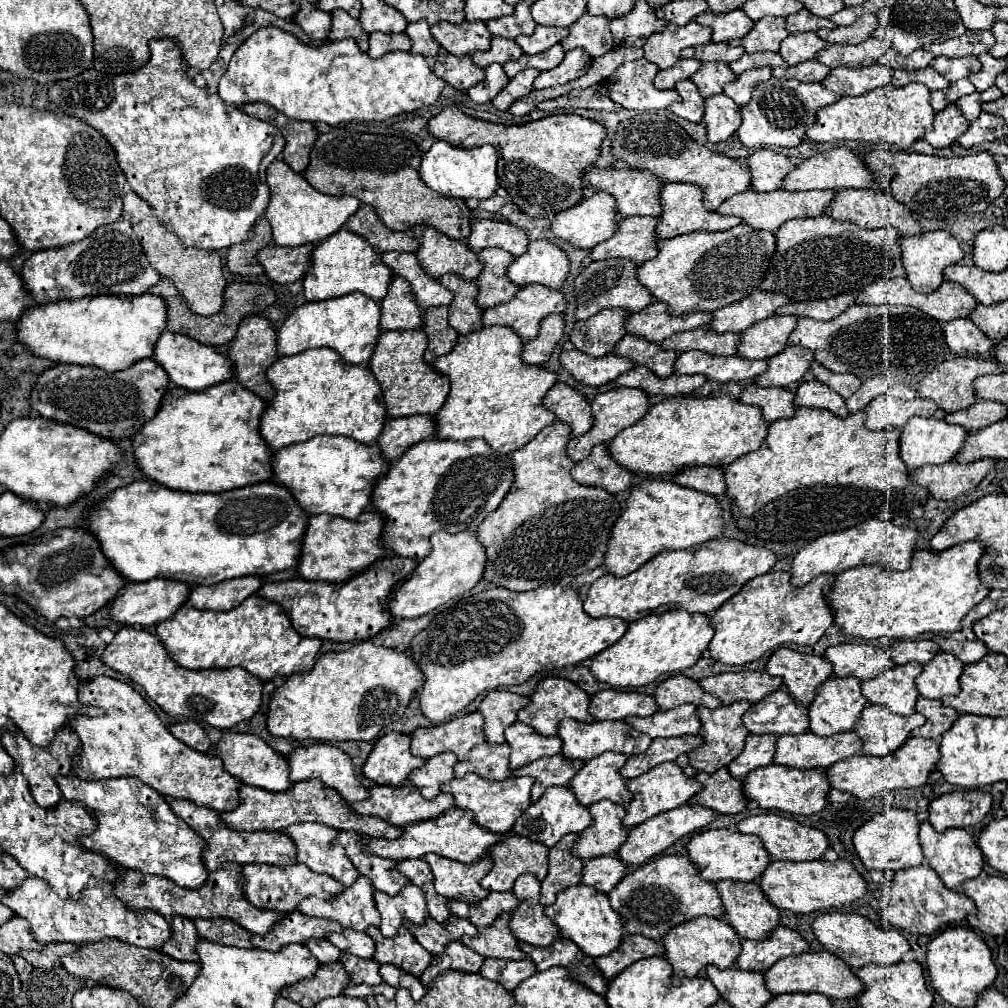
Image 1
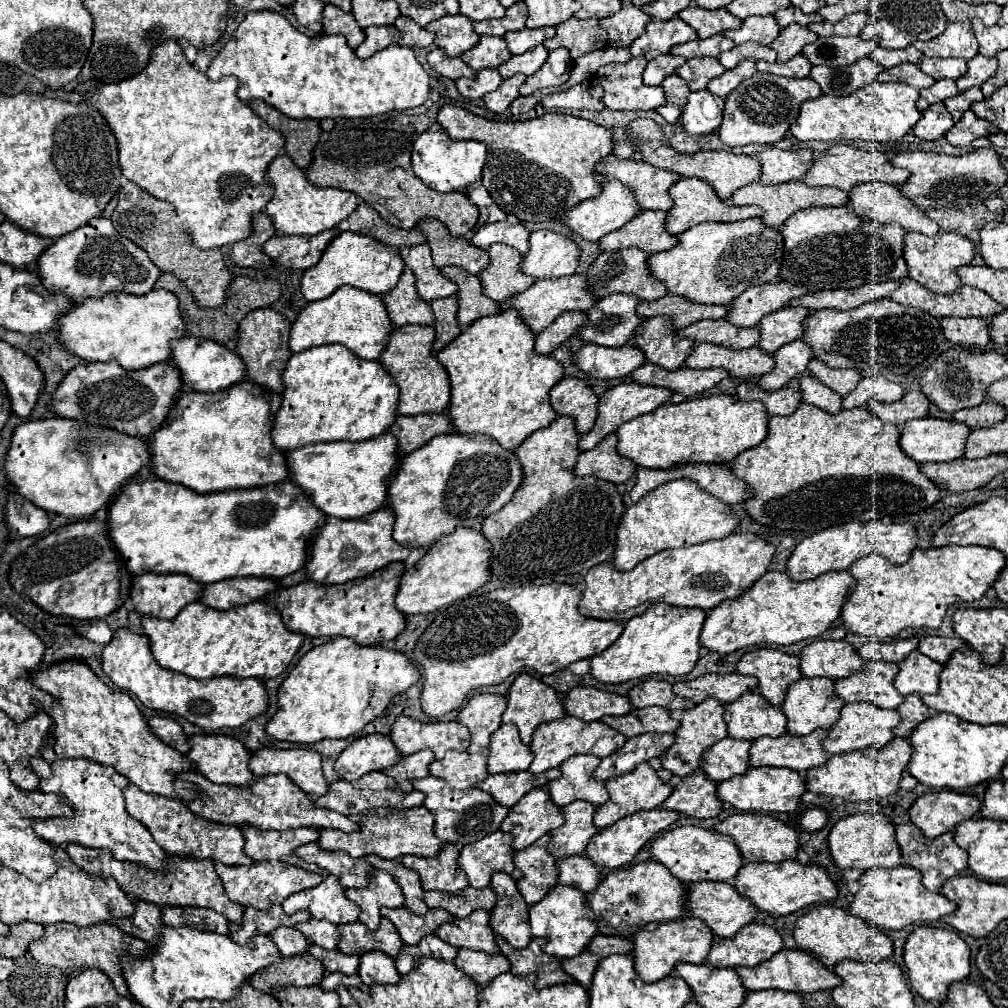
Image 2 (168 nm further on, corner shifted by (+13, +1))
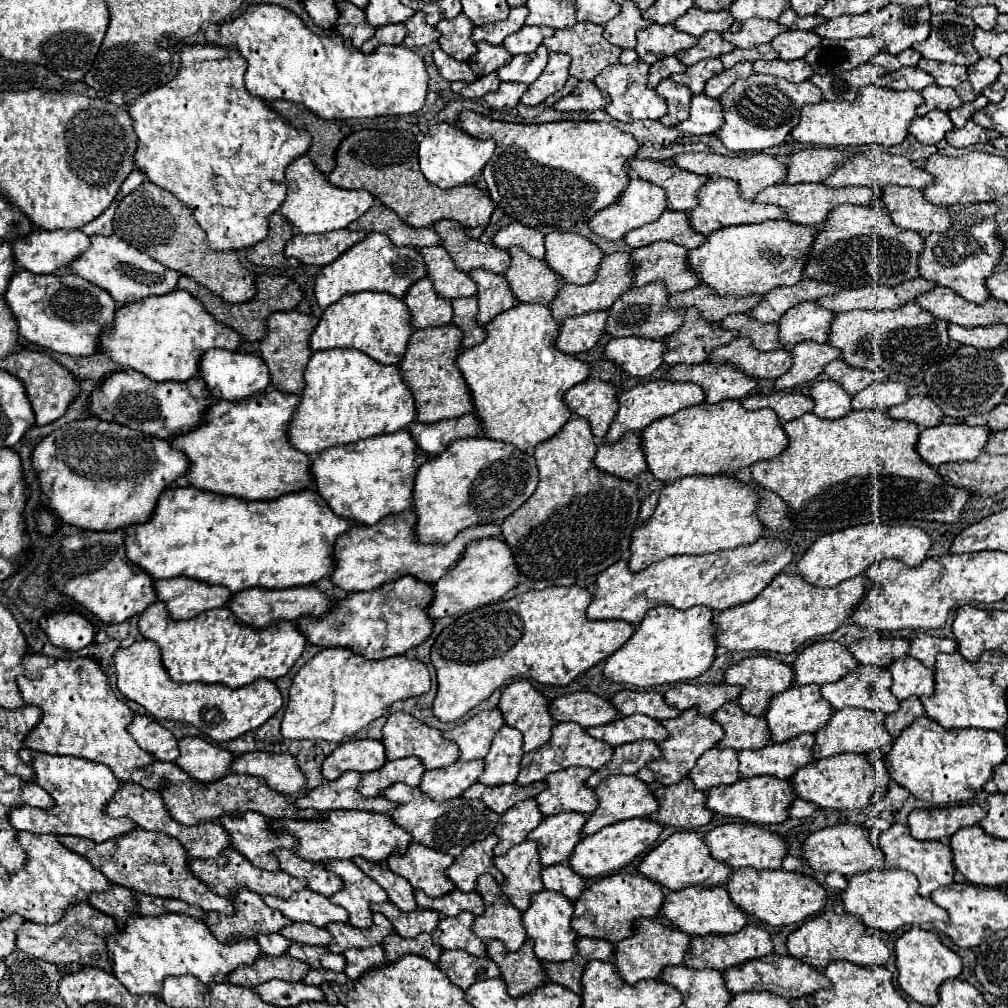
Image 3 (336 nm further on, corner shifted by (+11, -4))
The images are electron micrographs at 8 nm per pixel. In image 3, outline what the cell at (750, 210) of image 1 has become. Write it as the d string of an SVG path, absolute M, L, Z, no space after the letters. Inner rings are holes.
M777 183L773 187L763 189L761 193L755 195L755 203L771 203L777 205L785 211L785 219L795 223L795 225L819 225L827 219L827 213L835 209L837 205L851 203L851 205L869 205L879 197L879 191L869 189L869 187L841 187L841 189L831 189L825 187L823 183L803 183L803 185L787 185L787 183Z

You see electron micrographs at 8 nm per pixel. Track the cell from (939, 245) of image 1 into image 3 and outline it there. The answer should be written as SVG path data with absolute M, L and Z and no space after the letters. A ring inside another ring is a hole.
M985 219L979 225L971 227L967 233L957 229L947 229L939 235L927 235L923 239L923 251L919 255L919 277L935 281L937 285L953 289L959 297L971 303L983 303L989 299L985 279L993 273L993 267L1001 261L1003 241L995 235L997 223Z

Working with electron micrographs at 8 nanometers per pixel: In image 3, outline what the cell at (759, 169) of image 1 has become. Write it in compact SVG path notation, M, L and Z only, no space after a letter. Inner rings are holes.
M805 149L787 157L785 183L817 183L831 175L845 155L837 149Z

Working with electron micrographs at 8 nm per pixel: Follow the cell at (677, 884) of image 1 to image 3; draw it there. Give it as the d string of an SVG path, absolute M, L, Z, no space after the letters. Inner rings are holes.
M615 873L603 877L601 881L593 883L587 891L583 891L583 897L579 897L573 905L575 911L571 925L581 937L595 937L619 943L625 937L631 937L631 933L635 931L635 923L639 919L657 917L661 913L663 901L665 901L663 885L647 879L641 873Z

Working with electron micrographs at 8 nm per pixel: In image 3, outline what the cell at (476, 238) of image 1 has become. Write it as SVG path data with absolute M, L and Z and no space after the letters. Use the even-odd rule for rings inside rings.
M513 223L513 225L505 225L497 231L497 235L493 237L493 245L497 249L509 249L513 245L521 247L525 253L529 253L535 259L543 259L545 257L545 247L543 247L543 233L531 227L525 227L521 223Z

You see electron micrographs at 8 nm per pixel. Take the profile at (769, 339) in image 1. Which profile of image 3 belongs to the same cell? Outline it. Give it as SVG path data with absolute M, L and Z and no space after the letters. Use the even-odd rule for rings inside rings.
M815 303L795 305L779 321L779 345L783 349L793 349L803 341L825 343L831 317L831 311Z

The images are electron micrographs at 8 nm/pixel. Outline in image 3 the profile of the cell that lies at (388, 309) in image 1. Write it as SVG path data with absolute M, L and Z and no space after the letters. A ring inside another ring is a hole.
M427 277L419 279L415 285L411 285L403 297L405 305L411 311L411 327L441 327L451 323L453 309L447 299L435 297L435 291L431 289L431 281Z

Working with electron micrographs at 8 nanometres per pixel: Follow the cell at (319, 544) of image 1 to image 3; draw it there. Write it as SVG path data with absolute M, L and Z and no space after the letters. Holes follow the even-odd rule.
M413 509L401 511L397 515L387 515L377 525L369 525L369 527L353 525L335 543L335 567L329 575L329 579L347 593L371 591L371 589L381 587L383 583L399 579L403 575L411 575L411 577L431 585L459 561L459 557L463 555L465 545L469 541L501 535L501 531L497 529L497 523L487 523L487 525L477 525L477 527L471 527L471 529L459 533L451 543L423 545L423 543L415 541L413 525L415 525Z

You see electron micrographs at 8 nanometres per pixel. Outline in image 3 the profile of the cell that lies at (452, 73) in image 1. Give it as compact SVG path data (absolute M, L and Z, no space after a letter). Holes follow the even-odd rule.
M441 49L433 51L433 61L435 61L439 73L443 75L443 79L447 79L447 81L465 81L465 83L471 83L471 81L477 79L477 75L473 73L473 69L465 61L457 61L457 59L449 57Z

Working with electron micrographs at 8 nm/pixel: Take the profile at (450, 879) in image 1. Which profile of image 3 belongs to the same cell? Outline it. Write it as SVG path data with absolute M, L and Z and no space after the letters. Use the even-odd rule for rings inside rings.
M411 843L403 857L391 855L387 859L393 873L405 877L415 889L425 891L429 897L447 895L455 889L455 883L451 883L451 879L445 875L453 861L455 857L429 849L421 843Z

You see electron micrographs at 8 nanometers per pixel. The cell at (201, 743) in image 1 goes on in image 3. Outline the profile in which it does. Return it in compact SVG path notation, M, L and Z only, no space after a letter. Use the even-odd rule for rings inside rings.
M135 715L127 731L141 749L153 753L159 761L175 761L179 757L177 739L169 729L159 725L155 719L145 715Z

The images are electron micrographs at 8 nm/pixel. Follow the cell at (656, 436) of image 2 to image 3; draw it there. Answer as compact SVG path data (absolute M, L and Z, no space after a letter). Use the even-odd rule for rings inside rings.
M735 399L687 407L675 415L653 421L641 431L643 455L651 473L661 481L675 481L689 475L735 473L741 467L777 457L785 445L787 437L775 411L747 411Z

